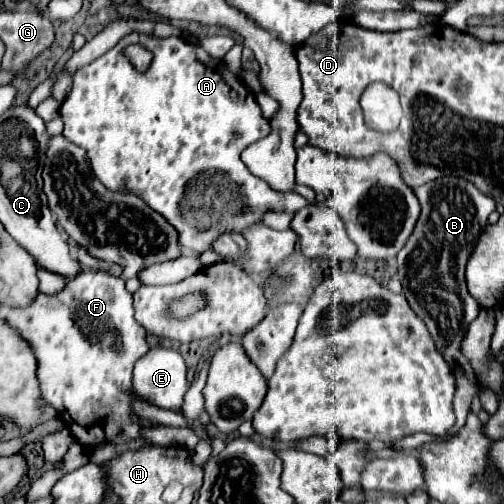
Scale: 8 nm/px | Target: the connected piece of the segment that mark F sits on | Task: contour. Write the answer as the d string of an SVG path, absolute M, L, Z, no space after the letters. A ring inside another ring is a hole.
M83 272L61 294L37 294L25 308L7 308L5 320L35 354L41 396L59 412L83 448L95 450L107 444L131 420L149 426L131 408L133 364L149 346L145 328L133 318L133 298L125 290L125 280L105 272Z

